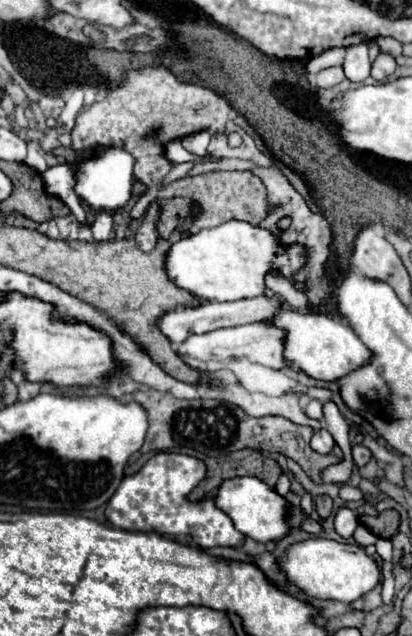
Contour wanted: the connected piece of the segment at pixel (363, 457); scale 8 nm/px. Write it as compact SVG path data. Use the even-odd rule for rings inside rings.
M357 444L357 446L353 446L353 460L355 460L355 464L361 468L361 466L365 466L367 462L369 462L369 458L371 458L371 452L363 446L363 444Z

